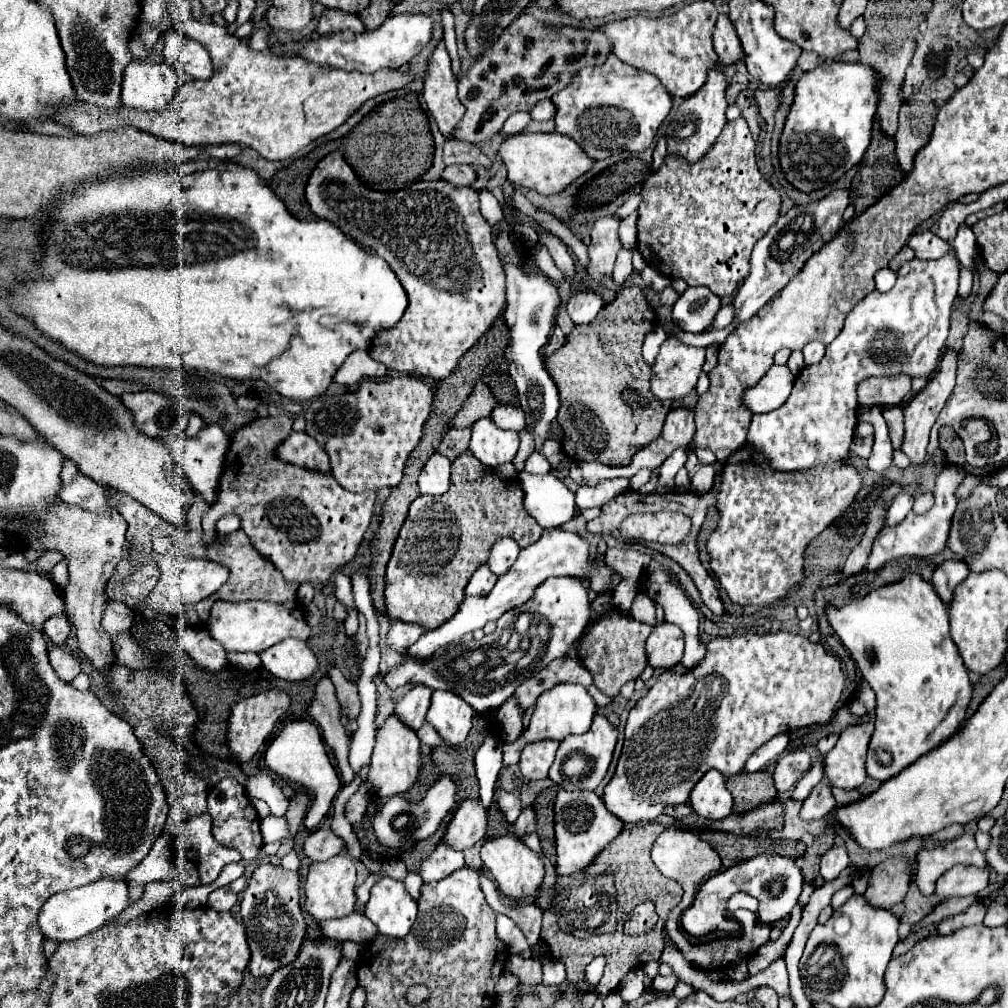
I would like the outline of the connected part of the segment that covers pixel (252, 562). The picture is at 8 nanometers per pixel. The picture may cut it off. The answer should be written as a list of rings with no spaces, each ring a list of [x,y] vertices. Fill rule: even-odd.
[[[195,493],[195,503],[189,511],[189,527],[195,533],[187,533],[187,541],[183,543],[185,551],[189,549],[191,553],[187,557],[207,557],[211,561],[217,561],[225,567],[229,567],[229,581],[225,581],[225,585],[221,585],[221,589],[217,589],[217,593],[213,593],[213,597],[207,597],[205,601],[199,601],[197,605],[189,607],[189,625],[193,625],[191,617],[195,615],[195,621],[205,623],[209,619],[209,611],[213,607],[215,601],[249,601],[249,599],[261,599],[261,601],[273,601],[273,603],[283,603],[289,599],[297,599],[297,591],[301,587],[301,583],[289,583],[283,579],[281,571],[277,567],[273,567],[271,561],[263,561],[261,553],[257,553],[257,549],[253,549],[253,543],[249,541],[249,537],[245,535],[229,535],[229,539],[225,543],[221,543],[221,539],[215,539],[213,547],[203,547],[199,543],[201,537],[201,515],[207,511],[209,507],[205,505],[203,497],[199,493]]]

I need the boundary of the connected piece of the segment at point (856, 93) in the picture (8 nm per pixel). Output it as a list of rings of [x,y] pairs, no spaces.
[[[825,61],[823,65],[817,65],[815,69],[801,75],[795,87],[795,101],[787,115],[787,123],[781,133],[781,145],[779,145],[781,169],[789,179],[789,183],[793,183],[799,191],[805,191],[805,193],[823,189],[835,183],[853,165],[861,161],[861,157],[865,155],[871,143],[871,129],[875,123],[877,105],[879,105],[879,93],[877,93],[879,81],[881,81],[881,75],[873,67],[859,61],[855,63]]]

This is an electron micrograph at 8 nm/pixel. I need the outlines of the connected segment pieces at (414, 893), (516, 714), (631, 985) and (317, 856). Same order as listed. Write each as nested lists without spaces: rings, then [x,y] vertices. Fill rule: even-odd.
[[[409,873],[409,875],[405,877],[405,887],[407,887],[407,891],[411,893],[411,897],[413,897],[415,901],[421,897],[421,885],[423,885],[423,881],[419,879],[417,873]]]
[[[511,695],[507,701],[503,701],[503,705],[497,711],[497,719],[501,723],[505,743],[511,743],[521,735],[521,729],[523,729],[523,725],[521,725],[521,707],[517,705],[515,695]]]
[[[637,967],[633,971],[629,971],[621,985],[619,985],[619,995],[625,999],[625,1001],[637,1001],[643,993],[645,993],[645,985],[643,985],[643,979],[645,979],[645,973]]]
[[[317,829],[305,839],[303,851],[311,861],[327,861],[339,855],[343,847],[345,847],[345,841],[337,837],[331,829]]]

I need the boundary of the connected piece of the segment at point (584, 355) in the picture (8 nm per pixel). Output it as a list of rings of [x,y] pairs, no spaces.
[[[629,285],[621,293],[617,293],[615,301],[609,303],[591,325],[575,327],[569,341],[557,353],[545,359],[545,367],[559,389],[561,409],[557,421],[563,429],[563,451],[571,459],[601,461],[611,467],[629,465],[639,449],[647,447],[651,441],[655,441],[661,435],[663,421],[671,409],[671,403],[657,401],[657,397],[653,397],[649,389],[651,367],[643,361],[641,355],[645,333],[655,325],[657,325],[655,311],[643,299],[641,289],[637,285]]]

